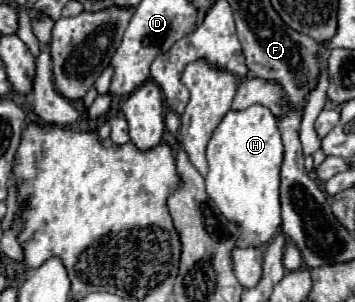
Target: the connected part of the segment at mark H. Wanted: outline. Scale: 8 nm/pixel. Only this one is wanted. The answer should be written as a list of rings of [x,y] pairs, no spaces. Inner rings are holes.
[[[254,105],[244,111],[228,111],[208,143],[206,159],[206,193],[226,219],[238,223],[238,247],[264,247],[282,225],[282,139],[278,119],[262,105]]]

